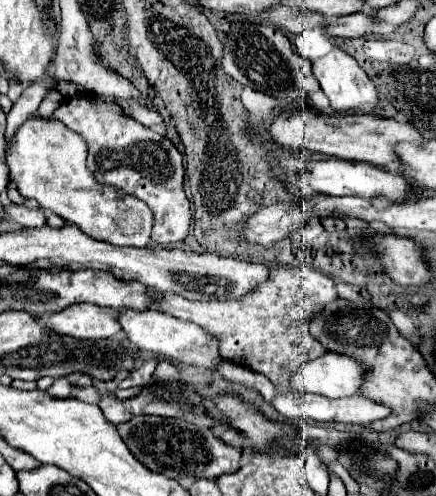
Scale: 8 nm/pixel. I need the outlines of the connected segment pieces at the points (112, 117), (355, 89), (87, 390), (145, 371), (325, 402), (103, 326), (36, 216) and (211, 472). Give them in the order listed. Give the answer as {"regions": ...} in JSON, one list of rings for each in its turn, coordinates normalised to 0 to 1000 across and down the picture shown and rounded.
{"regions":[[[[186,188],[149,200],[122,228],[122,240],[144,244],[163,264],[181,268],[200,296],[200,341],[236,373],[259,373],[323,405],[351,425],[346,486],[388,494],[420,486],[433,470],[438,429],[433,401],[420,385],[420,317],[406,296],[374,272],[291,236],[268,208],[241,208],[213,188]]],[[[764,95],[745,115],[718,123],[718,151],[732,163],[736,179],[759,204],[759,220],[768,228],[856,228],[865,208],[865,179],[837,151],[837,143],[819,131],[819,123],[778,95]]],[[[158,772],[158,776],[163,776],[163,792],[167,792],[172,804],[206,815],[225,815],[229,808],[229,800],[216,778],[181,780],[181,776],[172,776],[172,772]]],[[[360,726],[333,728],[319,742],[305,746],[291,762],[273,772],[273,784],[294,784],[303,778],[342,772],[360,734]]],[[[700,792],[690,804],[690,833],[727,853],[851,853],[888,841],[897,829],[828,796],[755,804]]],[[[181,611],[112,635],[103,655],[112,667],[126,667],[135,675],[222,688],[245,683],[278,667],[264,635],[268,635],[264,623],[236,623],[227,615]]],[[[11,409],[11,429],[39,446],[44,454],[53,458],[71,458],[71,462],[85,462],[85,458],[99,458],[108,450],[103,433],[94,433],[94,421],[71,413],[71,417],[44,417],[44,413],[30,413],[30,409]]],[[[314,837],[291,853],[268,857],[273,877],[291,893],[291,901],[305,909],[310,925],[328,933],[337,946],[383,958],[392,966],[411,958],[433,958],[452,966],[498,966],[516,954],[539,954],[548,946],[553,929],[553,901],[521,897],[502,881],[484,873],[479,861],[452,861],[429,849],[411,845],[374,845],[374,841],[346,841],[346,837]]]]}

